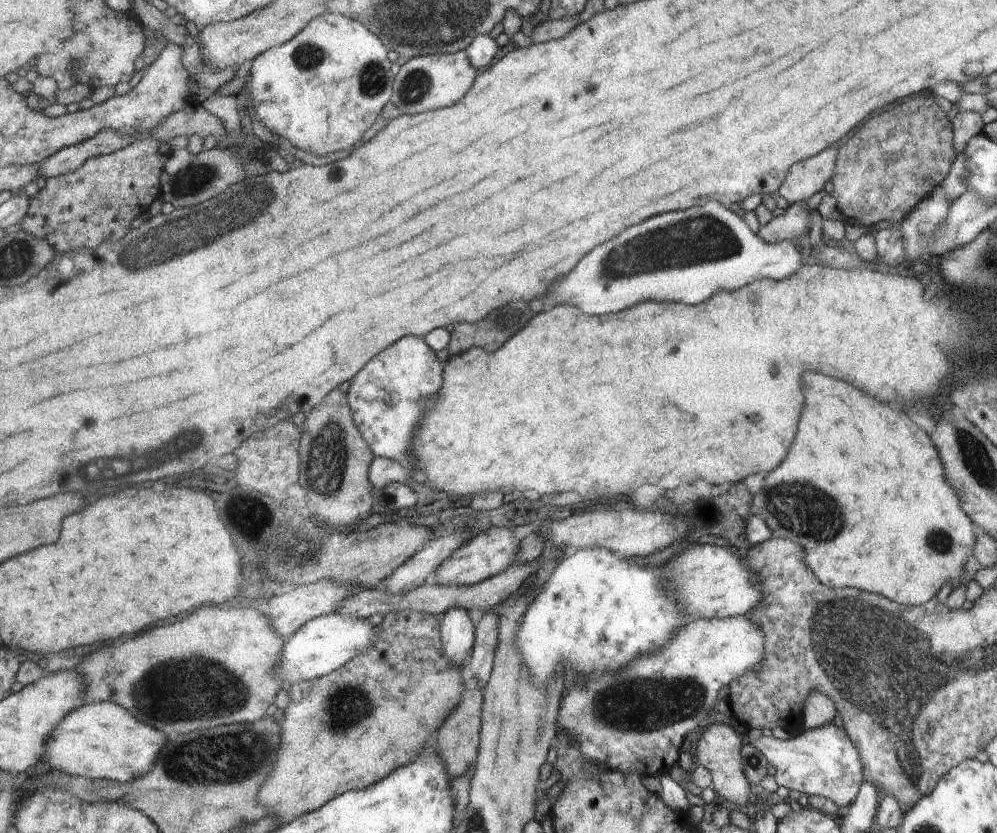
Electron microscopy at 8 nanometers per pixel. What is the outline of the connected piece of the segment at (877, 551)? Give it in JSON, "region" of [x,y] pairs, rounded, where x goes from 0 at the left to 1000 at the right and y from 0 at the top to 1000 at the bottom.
{"region":[[[810,447],[810,451],[806,451],[806,466],[810,466],[810,490],[806,490],[806,504],[802,504],[802,523],[798,523],[798,538],[790,543],[790,552],[786,552],[786,557],[782,557],[782,562],[778,562],[774,571],[769,571],[770,576],[763,591],[755,595],[755,612],[764,619],[773,635],[775,645],[794,648],[806,658],[806,675],[824,701],[840,707],[855,705],[869,708],[903,725],[931,724],[933,718],[945,706],[945,701],[963,694],[971,663],[973,660],[977,663],[977,655],[981,651],[977,643],[975,627],[967,615],[957,583],[955,581],[951,583],[951,579],[947,576],[947,562],[943,557],[945,552],[941,550],[941,543],[933,531],[933,523],[927,516],[923,516],[905,492],[897,492],[893,485],[863,471],[861,466],[857,466],[847,456],[839,456],[820,447]]]}

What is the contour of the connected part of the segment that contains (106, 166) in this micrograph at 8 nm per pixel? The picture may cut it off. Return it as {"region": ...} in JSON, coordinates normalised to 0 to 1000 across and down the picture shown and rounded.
{"region":[[[146,167],[111,186],[91,190],[76,206],[52,212],[39,234],[31,238],[28,259],[20,273],[47,288],[58,305],[122,288],[131,279],[132,267],[162,238],[160,214],[174,182],[166,169]]]}

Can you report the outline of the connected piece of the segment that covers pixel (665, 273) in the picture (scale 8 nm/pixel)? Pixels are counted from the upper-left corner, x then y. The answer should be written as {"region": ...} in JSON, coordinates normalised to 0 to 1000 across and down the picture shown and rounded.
{"region":[[[710,241],[704,247],[697,247],[684,252],[684,255],[672,255],[672,257],[662,257],[662,259],[654,259],[654,264],[646,264],[646,269],[638,269],[634,274],[629,274],[624,277],[622,283],[614,286],[610,293],[604,293],[602,298],[596,298],[590,307],[586,306],[586,312],[582,312],[582,322],[578,322],[578,327],[572,327],[566,336],[562,336],[560,341],[556,341],[556,351],[554,355],[558,355],[554,360],[547,358],[548,364],[550,363],[562,363],[566,365],[574,365],[574,367],[580,367],[584,375],[590,375],[594,378],[605,378],[610,376],[620,376],[622,373],[630,372],[632,369],[637,369],[642,364],[648,361],[658,361],[661,364],[686,364],[688,365],[704,365],[708,360],[712,360],[720,349],[737,349],[745,343],[754,341],[756,337],[774,335],[781,337],[788,335],[790,330],[796,330],[798,325],[803,321],[804,309],[806,304],[802,298],[796,295],[793,291],[783,292],[771,292],[768,291],[762,282],[759,282],[755,276],[750,274],[746,263],[736,256],[735,252],[729,251],[721,241]]]}

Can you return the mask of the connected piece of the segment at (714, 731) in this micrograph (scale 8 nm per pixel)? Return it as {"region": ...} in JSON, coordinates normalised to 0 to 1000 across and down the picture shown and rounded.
{"region":[[[727,867],[714,868],[695,892],[700,915],[713,927],[715,936],[713,945],[728,960],[740,968],[747,966],[752,958],[752,941],[744,912],[745,894],[741,882]]]}

